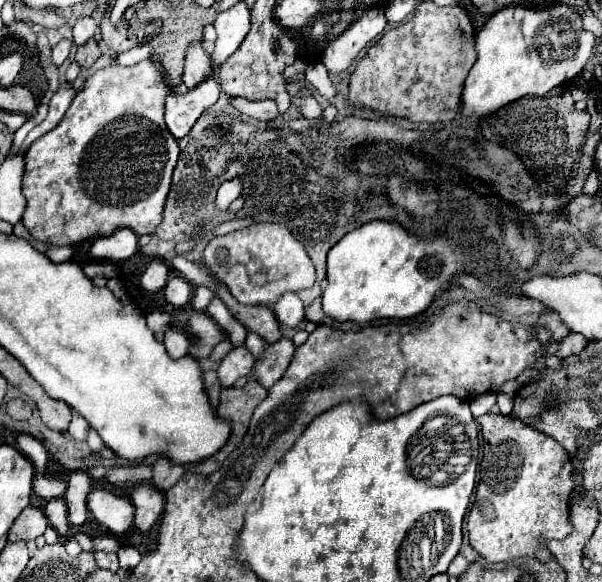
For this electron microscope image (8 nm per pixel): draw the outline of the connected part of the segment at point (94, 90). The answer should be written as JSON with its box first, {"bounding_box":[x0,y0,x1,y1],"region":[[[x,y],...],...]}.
{"bounding_box":[22,59,180,245],"region":[[[150,59],[140,61],[134,67],[124,67],[124,65],[112,63],[110,67],[106,67],[102,71],[96,71],[94,75],[90,75],[84,81],[84,87],[76,93],[76,97],[74,97],[72,105],[68,107],[66,115],[62,117],[62,121],[52,131],[48,131],[40,139],[36,139],[24,155],[26,173],[24,173],[24,189],[22,191],[24,191],[24,197],[26,197],[26,211],[22,215],[22,223],[36,239],[40,239],[44,243],[52,243],[52,245],[74,245],[74,243],[80,243],[84,239],[110,235],[120,227],[128,227],[136,235],[146,235],[146,233],[152,233],[156,229],[156,225],[162,219],[162,209],[164,209],[164,203],[166,203],[166,195],[170,191],[172,171],[174,171],[178,155],[180,155],[178,143],[176,143],[174,135],[170,135],[170,131],[166,129],[166,123],[164,123],[164,101],[166,101],[166,95],[170,91],[172,91],[172,87],[166,83],[164,71],[160,69],[160,65],[156,65]]]}

